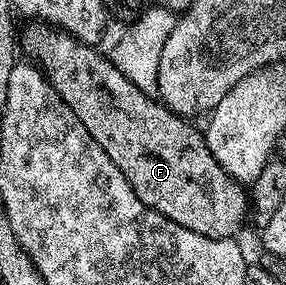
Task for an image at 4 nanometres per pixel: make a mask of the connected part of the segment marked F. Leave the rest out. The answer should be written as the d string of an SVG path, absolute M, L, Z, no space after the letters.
M41 21L27 22L27 27L20 31L20 47L40 64L46 79L56 89L58 96L65 101L80 117L84 129L92 139L116 161L116 169L128 177L128 185L156 213L176 221L176 225L184 225L184 229L192 229L201 235L207 235L213 239L229 239L237 236L242 222L247 221L251 214L251 196L247 188L233 179L212 157L212 153L206 144L206 136L190 124L189 118L177 115L171 111L165 103L159 101L154 95L146 95L120 69L113 58L104 56L98 52L97 46L82 43L69 35L67 31L59 31Z

